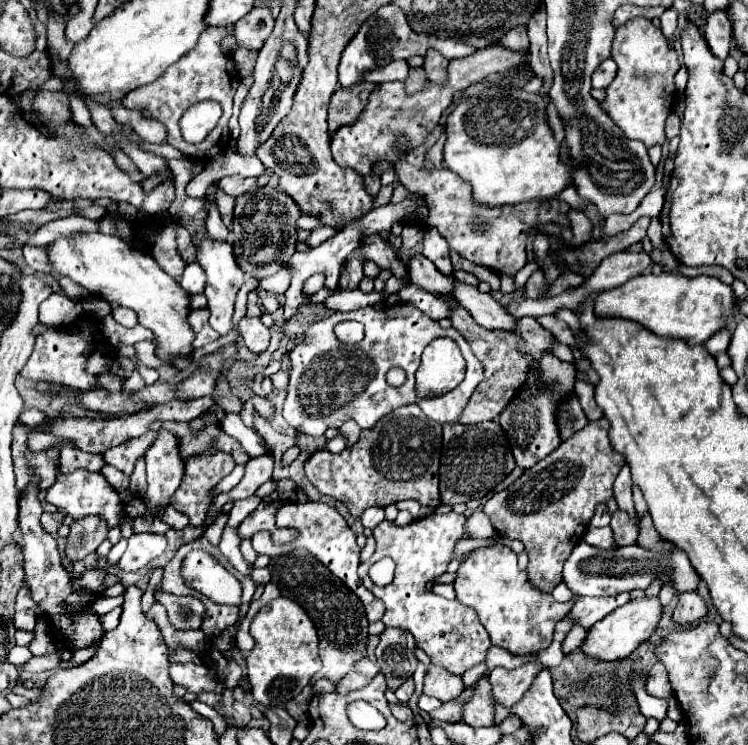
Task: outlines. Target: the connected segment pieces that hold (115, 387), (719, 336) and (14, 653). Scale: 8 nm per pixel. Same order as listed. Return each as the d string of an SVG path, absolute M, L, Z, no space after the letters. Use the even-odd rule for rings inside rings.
M103 373L98 378L98 389L106 390L110 393L116 393L121 390L121 378L113 373Z
M724 330L724 332L716 332L716 336L712 336L712 340L708 340L708 344L704 344L704 346L710 354L718 354L718 352L728 350L730 340L732 340L732 332Z
M14 646L14 648L10 650L10 660L12 660L12 664L24 664L24 662L28 662L30 658L32 658L32 652L30 652L30 648Z

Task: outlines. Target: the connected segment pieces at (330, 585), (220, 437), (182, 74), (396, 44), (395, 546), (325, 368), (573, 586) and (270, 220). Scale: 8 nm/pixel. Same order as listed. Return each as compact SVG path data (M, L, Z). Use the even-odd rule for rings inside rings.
M292 550L284 556L272 558L268 568L282 596L298 602L316 624L320 636L322 670L314 675L310 684L314 685L321 678L328 678L332 684L338 684L350 670L354 670L356 662L366 658L368 618L364 604L340 580L336 580L328 568L324 568L318 560L312 560L312 556L308 556L304 550Z
M162 420L160 424L162 424L162 428L178 428L182 462L186 462L192 456L198 456L204 450L228 448L228 436L220 430L218 424L206 424L202 430L196 430L196 432L190 428L190 422Z
M206 28L202 32L196 48L192 52L188 52L184 58L180 58L176 64L172 64L172 68L168 68L168 72L164 72L164 76L160 76L160 80L154 80L152 84L144 84L144 86L128 92L128 96L124 96L124 100L122 100L126 108L148 110L154 120L162 122L168 128L168 144L172 144L174 148L178 148L184 156L188 156L192 160L210 160L216 154L220 154L224 150L224 146L230 142L228 120L232 116L232 98L234 98L240 78L234 68L234 60L230 60L230 56L222 54L222 50L220 50L220 40L224 34L232 34L232 28ZM204 100L218 102L222 106L222 118L218 120L216 128L200 144L188 144L180 134L178 122L192 104L198 104Z
M386 4L378 12L374 12L360 26L360 30L354 34L352 42L348 42L348 46L344 48L342 60L340 60L340 66L338 66L338 82L344 88L354 86L354 84L358 84L360 76L364 72L368 72L368 70L386 66L386 64L390 64L394 60L408 60L414 54L424 56L428 50L436 50L436 52L444 54L448 60L452 60L452 58L464 58L470 52L474 52L476 48L468 48L468 44L464 46L464 44L456 44L452 40L440 40L440 38L430 38L430 36L416 36L410 30L408 22L406 22L404 10L400 6L396 6L396 4Z
M454 510L448 514L430 514L406 526L396 526L384 520L374 528L376 552L372 554L368 562L360 564L358 568L360 580L364 580L366 588L370 588L370 592L376 598L380 598L386 606L386 614L382 622L386 626L410 630L412 636L416 638L416 646L428 654L432 664L438 664L458 676L462 676L468 668L484 660L488 648L492 646L490 636L486 628L480 624L476 612L472 612L472 608L460 604L458 600L444 600L432 592L426 592L426 584L432 582L432 578L446 572L446 566L452 560L452 550L454 550L456 540L466 538L464 528L462 528L464 520L466 516L456 514ZM384 556L390 556L394 560L396 574L394 574L392 584L376 586L368 576L368 568ZM402 556L410 556L412 560L410 566L402 562L404 560Z
M394 304L372 308L364 306L352 312L334 312L332 316L312 324L304 332L304 342L298 344L290 352L292 370L290 384L284 398L284 420L302 434L322 436L328 428L340 428L348 418L354 418L360 428L372 428L380 418L390 414L392 410L408 404L416 404L424 410L424 414L440 424L458 422L458 416L472 396L476 384L482 380L482 364L472 354L468 342L454 328L440 328L430 316L422 314L412 304ZM342 320L358 320L364 324L364 340L358 344L342 344L334 334L334 324ZM452 336L452 340L460 346L466 360L466 378L452 392L438 396L434 400L420 400L416 392L416 370L420 366L420 354L424 346L428 346L434 338ZM390 368L404 368L406 382L402 386L390 386L386 374ZM330 384L344 384L344 394L330 392Z
M580 540L564 564L562 582L576 596L614 596L614 594L620 594L626 590L628 592L636 590L636 588L646 590L654 578L668 580L670 576L674 576L678 592L696 590L698 580L700 580L692 568L688 556L684 556L684 552L680 552L678 548L672 554L652 552L638 544L614 548L614 550L600 550L600 548L586 544L584 540Z
M260 186L256 188L256 192L244 192L236 196L232 220L232 246L240 270L254 278L264 278L286 268L292 252L298 250L296 222L300 216L300 206L288 194L272 186Z

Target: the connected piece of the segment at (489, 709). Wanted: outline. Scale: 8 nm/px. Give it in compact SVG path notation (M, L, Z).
M488 676L480 678L472 686L466 686L466 690L472 690L472 696L464 702L462 716L460 716L462 722L470 726L496 726L494 696L492 696L492 686L488 682Z

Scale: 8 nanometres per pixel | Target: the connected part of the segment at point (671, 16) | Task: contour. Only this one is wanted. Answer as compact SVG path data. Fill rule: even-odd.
M674 6L666 8L666 12L660 16L660 22L662 22L662 34L668 38L670 44L674 44L674 32L678 26L678 10Z

